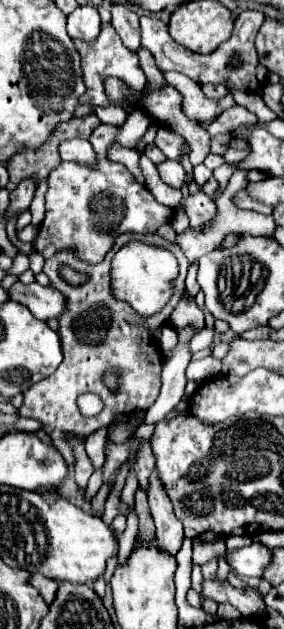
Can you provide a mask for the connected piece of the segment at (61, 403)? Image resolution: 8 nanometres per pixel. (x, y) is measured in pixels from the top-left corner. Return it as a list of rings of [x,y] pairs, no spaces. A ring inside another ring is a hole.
[[[123,233],[123,235],[119,235],[117,241],[115,241],[113,255],[107,255],[103,263],[91,265],[91,263],[79,261],[77,255],[75,255],[75,249],[61,249],[61,251],[57,251],[51,259],[47,259],[47,261],[45,261],[45,267],[43,267],[43,273],[49,277],[51,287],[55,287],[57,291],[61,291],[61,293],[65,295],[65,301],[67,301],[67,307],[65,307],[63,315],[59,317],[59,339],[61,339],[61,347],[63,347],[63,361],[61,361],[61,365],[57,367],[57,371],[55,371],[51,377],[43,379],[43,381],[39,381],[39,383],[35,383],[35,385],[31,385],[31,387],[25,391],[25,401],[23,401],[23,407],[19,409],[19,415],[39,421],[39,423],[41,423],[41,429],[51,437],[51,441],[55,443],[55,447],[59,447],[59,451],[63,453],[63,457],[67,459],[67,463],[69,463],[71,467],[75,465],[75,455],[73,455],[73,449],[71,449],[71,445],[69,445],[69,441],[67,441],[67,435],[75,435],[77,439],[85,441],[85,439],[87,439],[91,433],[95,433],[97,429],[107,427],[107,425],[113,421],[113,417],[115,417],[117,413],[133,413],[133,411],[137,411],[137,409],[147,409],[147,407],[151,407],[151,405],[155,403],[155,399],[157,399],[157,395],[159,395],[159,389],[161,389],[161,369],[163,369],[163,363],[161,363],[161,349],[157,349],[155,339],[153,339],[153,335],[151,335],[149,329],[155,329],[155,327],[159,327],[159,325],[165,323],[165,317],[169,317],[169,315],[173,313],[173,309],[177,307],[177,303],[179,303],[179,299],[181,299],[183,291],[185,291],[185,277],[187,277],[189,261],[187,261],[187,257],[183,255],[183,251],[181,251],[181,247],[179,247],[177,243],[171,243],[171,241],[163,239],[163,237],[159,237],[157,233],[145,233],[145,235],[139,235],[139,233]],[[131,239],[143,239],[143,241],[147,241],[147,243],[155,243],[155,245],[167,247],[167,249],[177,257],[177,261],[179,261],[179,283],[177,283],[175,295],[171,297],[171,303],[165,307],[165,311],[161,311],[161,313],[157,313],[157,315],[153,315],[153,317],[141,317],[141,315],[137,315],[137,311],[135,311],[131,305],[127,305],[125,301],[119,301],[119,299],[113,295],[113,291],[111,291],[111,259],[113,259],[113,255],[115,255],[123,245],[127,245]],[[61,263],[67,263],[69,267],[75,267],[77,271],[89,273],[89,281],[87,281],[83,287],[71,287],[71,285],[63,283],[63,279],[61,279],[61,275],[59,275]],[[111,365],[121,369],[121,387],[119,387],[119,393],[109,393],[109,389],[103,387],[103,381],[101,381],[103,371],[105,371],[107,367],[111,367]],[[83,393],[95,393],[95,395],[101,397],[101,401],[105,403],[105,409],[103,409],[101,415],[87,419],[87,417],[83,417],[83,415],[79,413],[79,407],[77,407],[75,401],[77,401],[77,397],[83,395]]]

